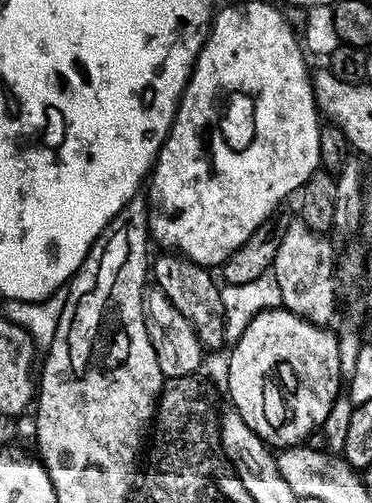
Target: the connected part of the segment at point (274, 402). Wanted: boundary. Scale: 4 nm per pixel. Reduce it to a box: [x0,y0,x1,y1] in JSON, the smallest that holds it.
[226,309,344,449]

